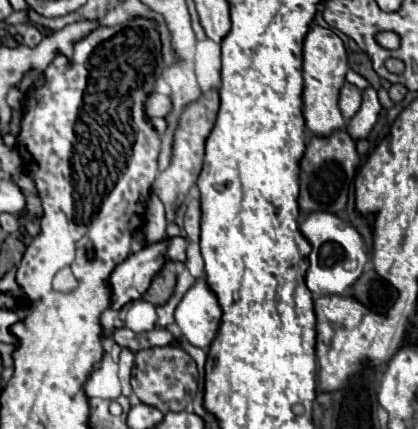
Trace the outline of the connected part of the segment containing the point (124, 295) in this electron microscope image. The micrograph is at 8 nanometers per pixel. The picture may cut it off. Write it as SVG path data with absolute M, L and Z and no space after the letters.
M174 237L174 239L164 239L160 243L154 243L154 245L148 245L148 247L142 247L140 251L136 253L130 253L120 265L116 265L116 269L110 273L108 277L108 285L112 289L112 309L122 309L126 303L130 301L136 301L140 299L146 289L150 287L152 283L152 277L164 267L166 261L186 261L186 247L188 247L188 241L182 239L182 237Z

